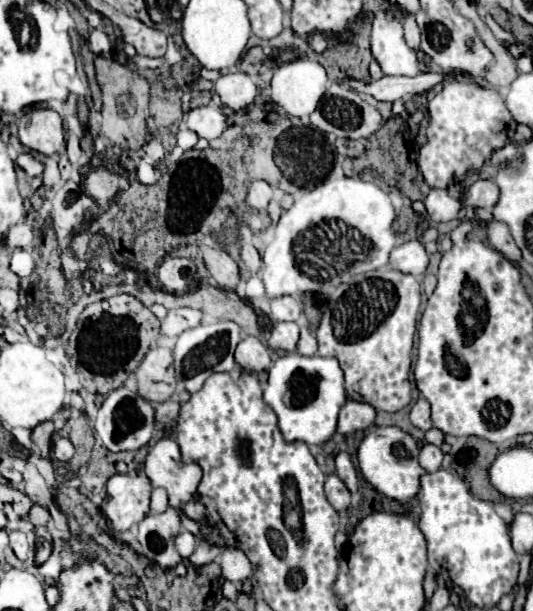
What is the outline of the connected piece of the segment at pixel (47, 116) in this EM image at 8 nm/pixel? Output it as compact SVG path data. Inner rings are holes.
M32 108L18 120L18 138L28 148L42 156L58 154L64 148L62 118L56 110Z

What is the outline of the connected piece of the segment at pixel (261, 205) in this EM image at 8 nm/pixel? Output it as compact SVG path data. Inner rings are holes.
M254 180L250 184L250 192L248 192L246 204L250 208L254 208L254 210L266 210L270 198L272 198L272 186L262 182L262 180Z

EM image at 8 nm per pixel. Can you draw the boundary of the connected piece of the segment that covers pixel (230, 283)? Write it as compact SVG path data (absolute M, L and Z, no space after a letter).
M206 248L202 256L204 256L204 262L206 262L206 268L208 268L210 276L218 282L218 286L224 288L224 290L234 292L238 282L240 282L236 262L220 248Z

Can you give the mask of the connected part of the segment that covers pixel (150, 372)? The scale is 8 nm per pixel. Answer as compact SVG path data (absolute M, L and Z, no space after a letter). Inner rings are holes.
M152 348L138 366L138 392L150 402L164 402L176 392L176 376L172 370L172 350Z

